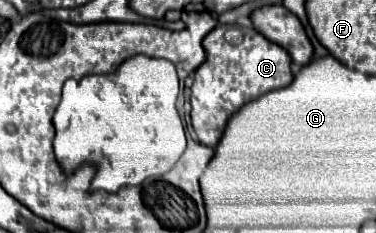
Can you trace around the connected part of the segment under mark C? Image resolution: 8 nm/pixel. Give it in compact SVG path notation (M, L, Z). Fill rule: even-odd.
M219 23L203 39L203 49L205 61L197 67L195 81L191 85L191 125L203 145L215 147L229 117L239 111L239 107L269 91L287 87L293 81L293 73L287 51L259 35L253 27Z

